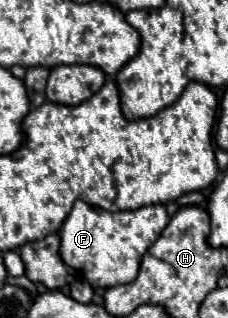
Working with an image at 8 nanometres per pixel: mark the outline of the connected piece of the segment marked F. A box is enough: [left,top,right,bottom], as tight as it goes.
[60,200,170,288]

